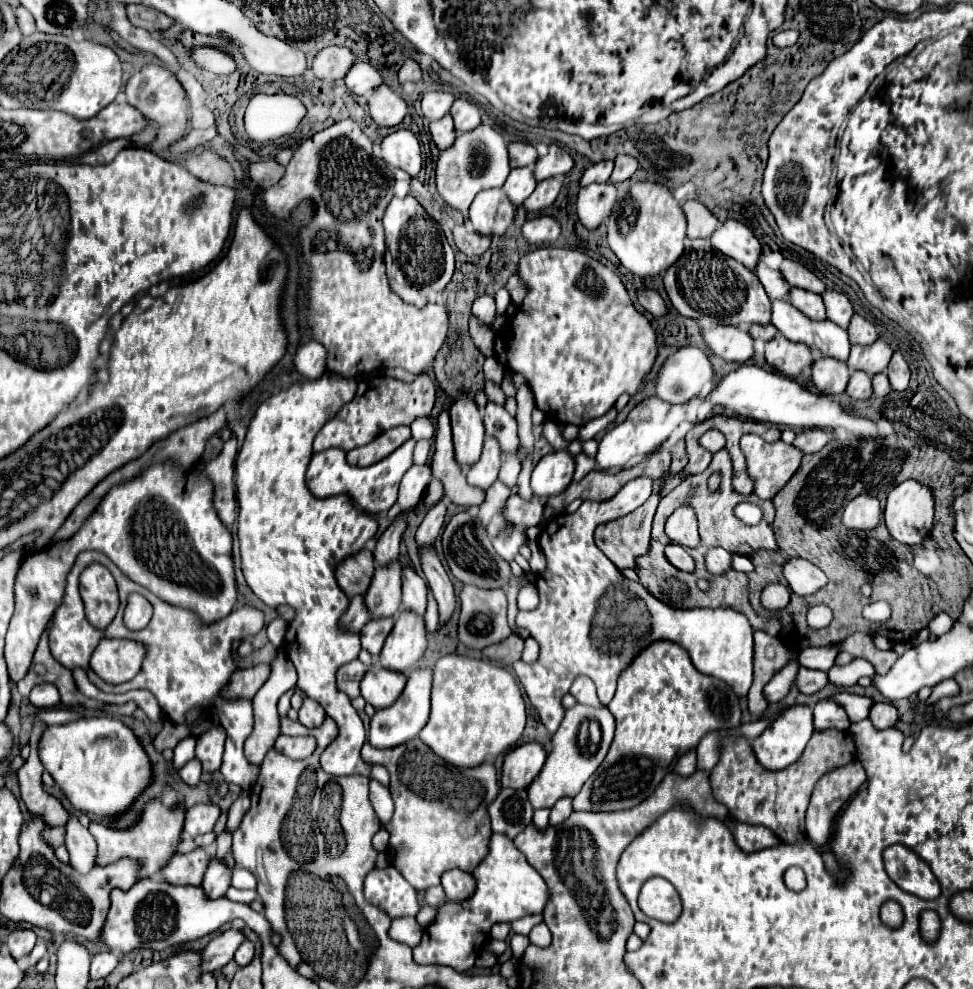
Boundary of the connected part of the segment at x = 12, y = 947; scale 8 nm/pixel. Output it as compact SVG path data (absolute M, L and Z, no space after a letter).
M16 930L16 932L12 932L8 936L6 946L10 950L10 956L14 960L18 960L18 958L22 958L22 956L26 956L26 954L32 952L34 942L36 942L36 934L32 930Z

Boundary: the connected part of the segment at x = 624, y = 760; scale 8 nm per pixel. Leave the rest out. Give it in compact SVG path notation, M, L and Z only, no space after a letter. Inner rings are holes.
M656 642L648 646L640 656L636 656L636 660L624 670L624 674L620 674L618 690L612 702L608 704L608 710L616 718L616 736L600 768L574 796L572 808L576 812L616 812L638 806L654 792L654 788L666 776L666 772L660 770L662 764L668 766L678 756L686 754L688 750L694 750L708 732L736 728L742 720L740 698L732 692L732 688L718 678L700 674L692 666L686 650L672 642Z

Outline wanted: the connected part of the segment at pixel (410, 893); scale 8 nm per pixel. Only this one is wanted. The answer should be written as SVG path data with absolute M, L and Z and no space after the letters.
M392 866L372 870L364 882L364 894L390 918L412 916L412 908L420 908L416 890Z

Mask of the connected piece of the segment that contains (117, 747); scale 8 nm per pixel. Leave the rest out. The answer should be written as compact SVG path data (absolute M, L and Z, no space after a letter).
M82 718L64 726L48 726L44 740L40 740L40 760L76 810L88 810L100 818L114 820L116 816L126 814L138 796L142 796L142 792L152 784L152 762L144 746L118 718Z

